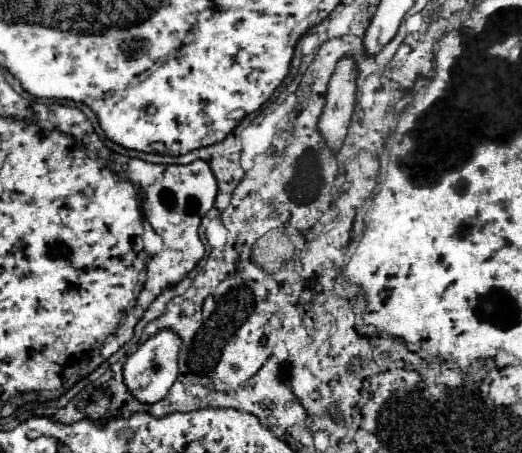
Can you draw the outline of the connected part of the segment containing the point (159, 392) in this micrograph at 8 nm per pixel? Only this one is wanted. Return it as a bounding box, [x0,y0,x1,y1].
[123,330,181,404]

